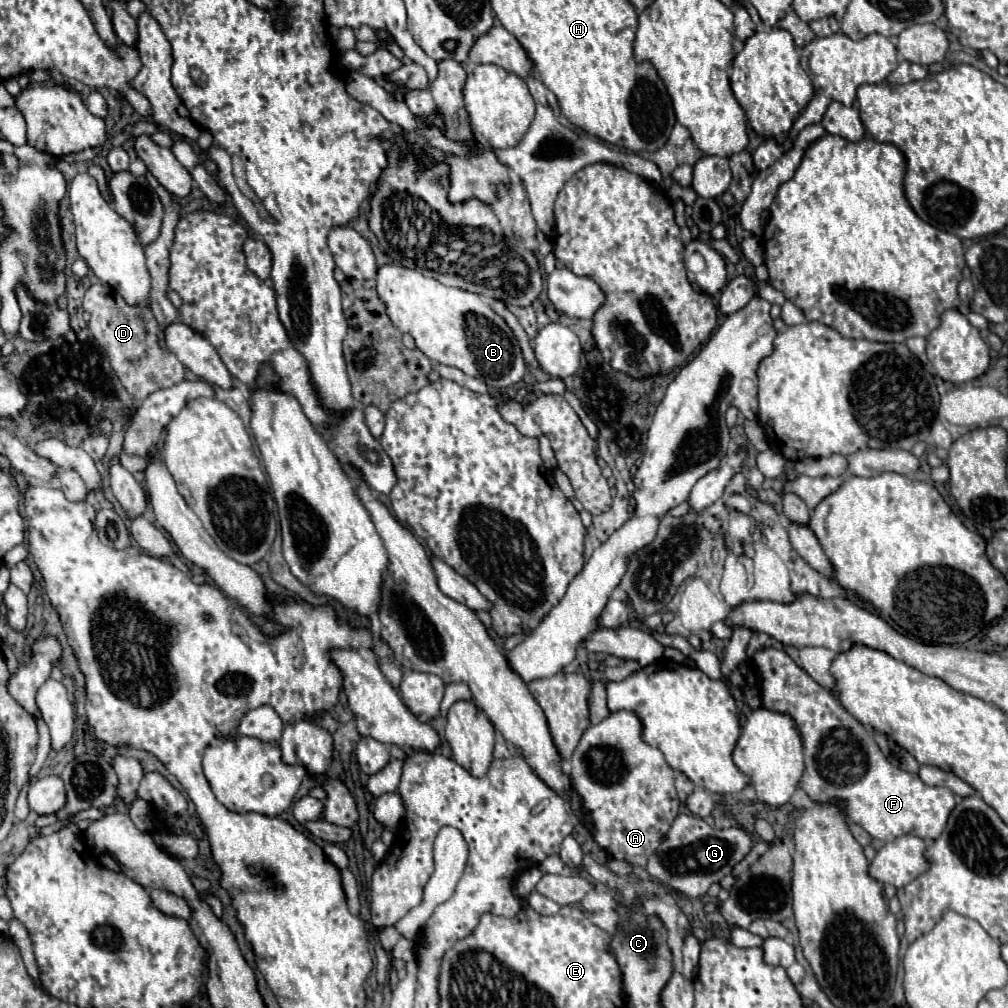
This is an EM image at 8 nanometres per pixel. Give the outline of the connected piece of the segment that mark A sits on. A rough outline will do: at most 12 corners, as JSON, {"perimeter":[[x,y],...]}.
{"perimeter":[[634,712],[570,760],[582,824],[646,866],[680,814],[674,770]]}

